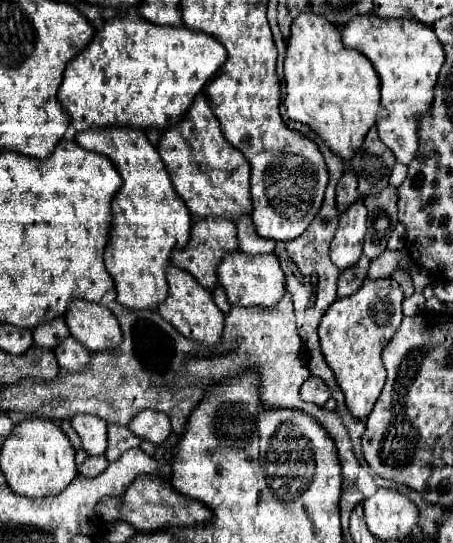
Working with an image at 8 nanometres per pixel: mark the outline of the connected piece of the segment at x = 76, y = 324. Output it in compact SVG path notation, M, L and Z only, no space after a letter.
M76 299L70 303L66 323L76 341L84 343L90 353L116 349L122 341L120 325L112 311L100 303Z

